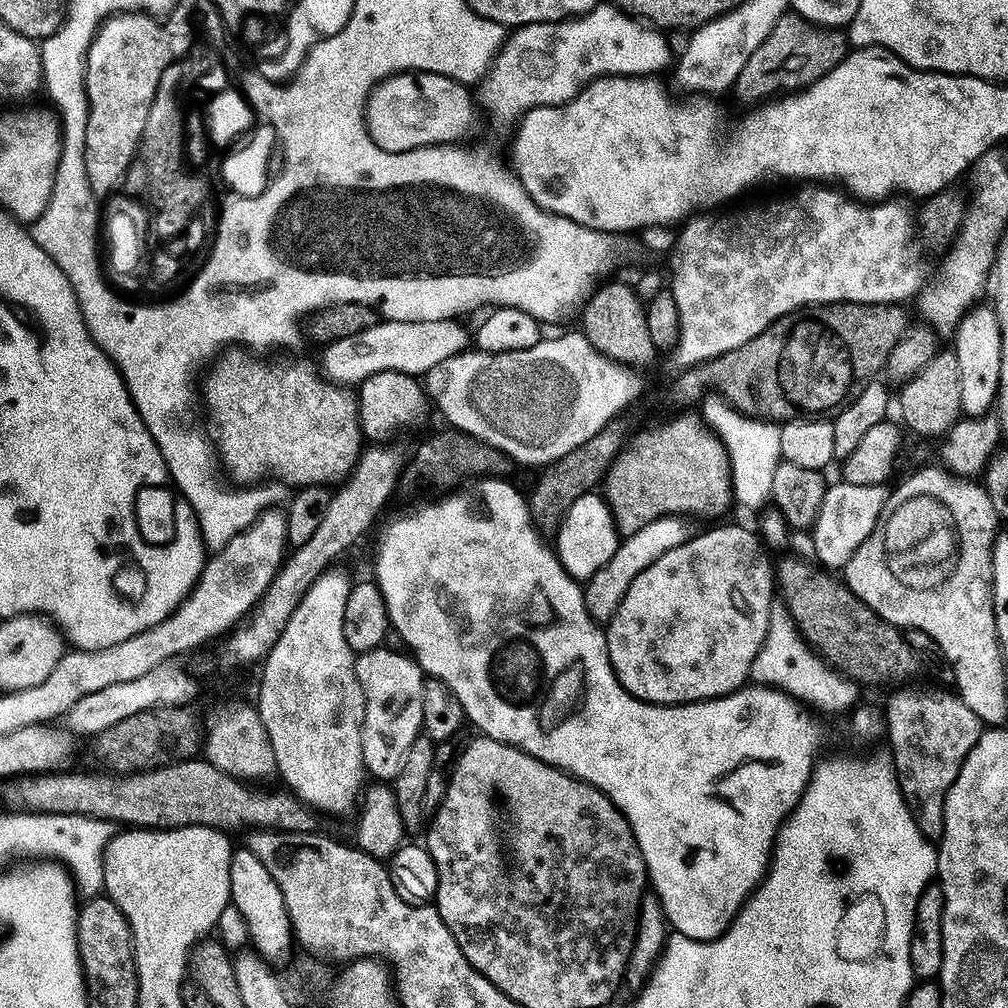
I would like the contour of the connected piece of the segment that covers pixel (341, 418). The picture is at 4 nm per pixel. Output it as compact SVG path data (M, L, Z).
M240 346L229 347L221 351L215 363L207 369L208 377L202 380L202 408L204 404L208 411L214 451L227 479L236 486L256 486L269 479L269 472L273 481L284 486L339 485L352 475L362 453L357 393L351 387L329 382L313 361L312 364L308 360L267 364L256 356L259 355Z

